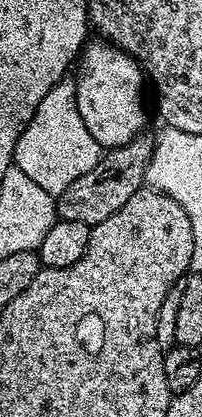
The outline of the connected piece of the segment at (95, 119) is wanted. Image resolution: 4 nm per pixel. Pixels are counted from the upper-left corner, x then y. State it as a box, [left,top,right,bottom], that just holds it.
[75,41,147,149]

